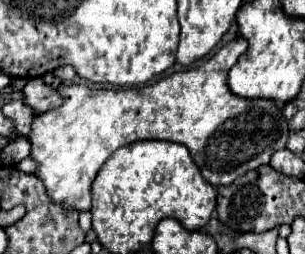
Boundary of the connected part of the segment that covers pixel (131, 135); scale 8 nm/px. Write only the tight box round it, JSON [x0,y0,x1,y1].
[28,39,288,213]

